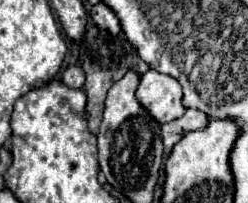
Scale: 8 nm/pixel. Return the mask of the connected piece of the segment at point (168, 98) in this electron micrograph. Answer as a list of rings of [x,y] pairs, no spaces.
[[[147,70],[145,74],[141,74],[137,100],[159,124],[171,122],[185,114],[181,98],[181,84],[175,78],[157,70]]]

